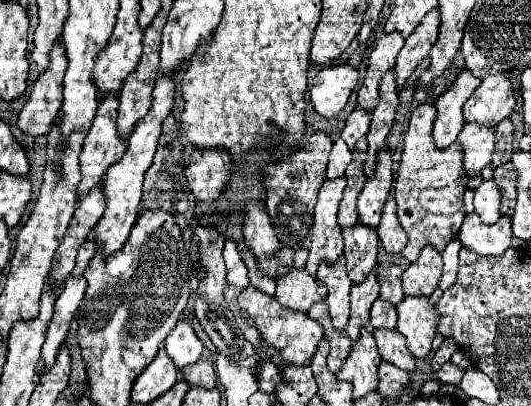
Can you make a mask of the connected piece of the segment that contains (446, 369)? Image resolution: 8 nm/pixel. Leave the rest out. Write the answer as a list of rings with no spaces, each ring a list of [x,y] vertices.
[[[447,362],[439,372],[435,372],[435,378],[439,380],[439,382],[443,382],[443,384],[453,384],[453,386],[459,386],[459,382],[461,382],[461,378],[463,378],[463,368],[459,368],[459,366],[455,366],[453,362]]]

